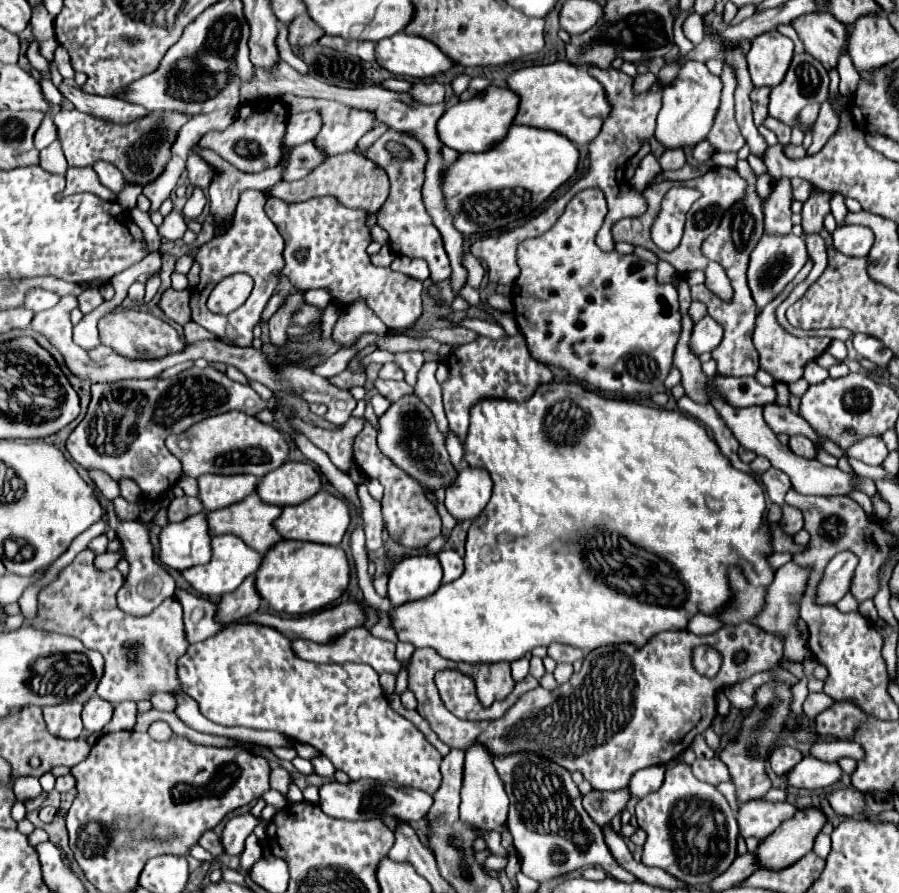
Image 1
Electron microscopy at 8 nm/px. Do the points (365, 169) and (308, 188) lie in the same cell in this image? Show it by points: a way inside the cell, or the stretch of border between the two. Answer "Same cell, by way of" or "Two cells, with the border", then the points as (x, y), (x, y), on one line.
Same cell, by way of (359, 168)

